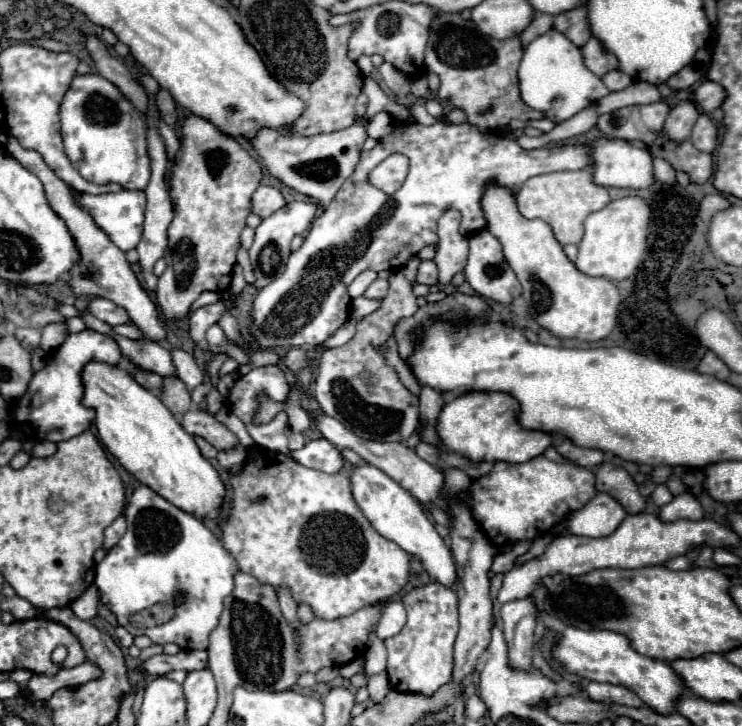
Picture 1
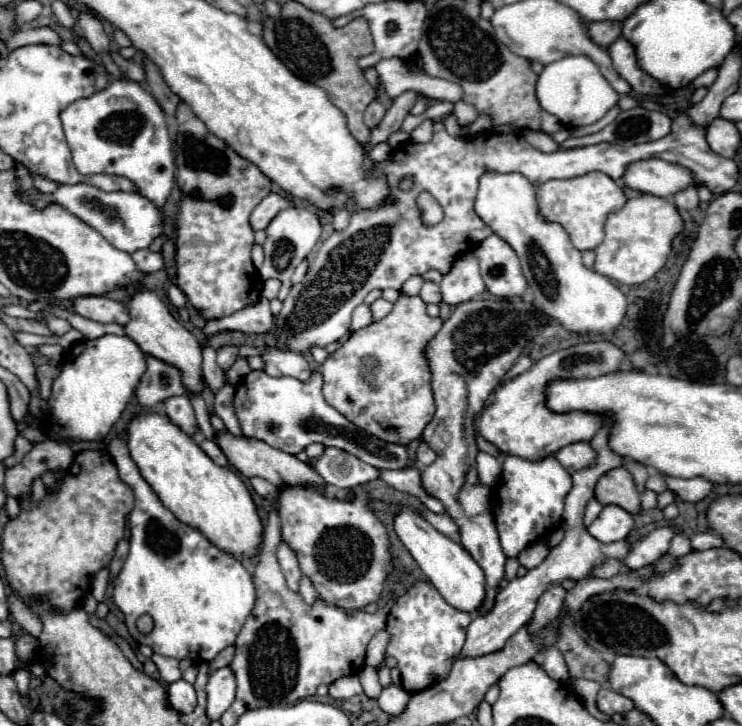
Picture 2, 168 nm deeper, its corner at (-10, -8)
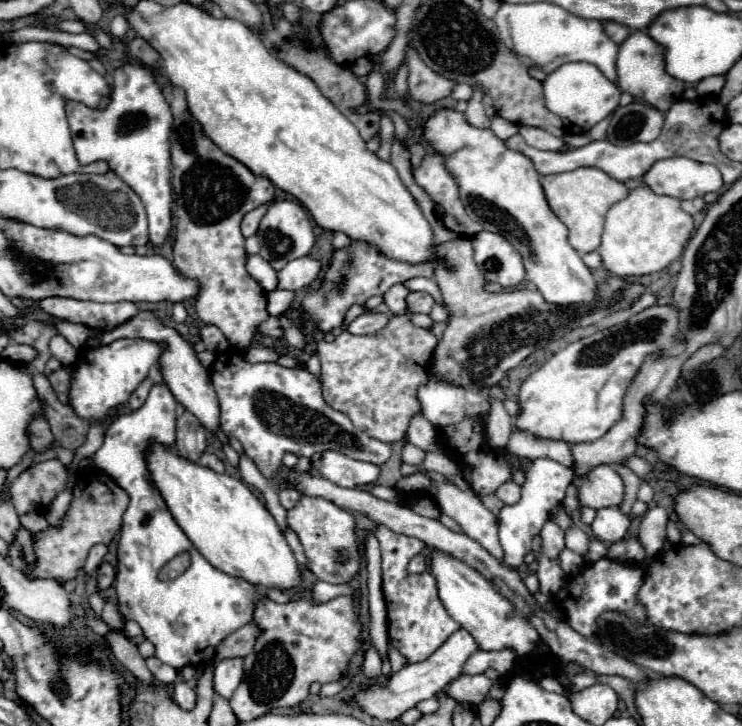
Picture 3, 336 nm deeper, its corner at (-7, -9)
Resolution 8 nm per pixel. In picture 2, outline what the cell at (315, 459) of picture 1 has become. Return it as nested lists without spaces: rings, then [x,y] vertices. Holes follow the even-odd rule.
[[[336,447],[324,449],[320,459],[314,461],[314,469],[322,475],[324,481],[348,489],[370,483],[380,477],[380,469],[374,469],[372,465],[366,465],[358,457]]]

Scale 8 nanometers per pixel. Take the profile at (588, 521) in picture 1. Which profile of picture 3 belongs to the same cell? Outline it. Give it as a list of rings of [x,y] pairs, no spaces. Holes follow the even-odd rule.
[[[601,508],[591,524],[593,536],[603,540],[605,544],[623,540],[627,530],[629,530],[629,516],[625,516],[619,508]]]

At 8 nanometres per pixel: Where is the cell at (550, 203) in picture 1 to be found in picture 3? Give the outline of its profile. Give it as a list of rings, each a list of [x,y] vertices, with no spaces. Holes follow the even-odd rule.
[[[577,168],[573,172],[543,176],[541,186],[543,186],[545,198],[547,198],[553,214],[569,228],[569,244],[579,254],[597,250],[597,246],[601,242],[601,232],[603,232],[607,210],[613,204],[617,204],[619,200],[627,198],[627,194],[629,194],[629,190],[623,182],[617,182],[615,178],[607,176],[599,168]]]

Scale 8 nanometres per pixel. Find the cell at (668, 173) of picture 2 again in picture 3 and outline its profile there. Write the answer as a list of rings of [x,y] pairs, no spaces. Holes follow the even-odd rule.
[[[683,156],[655,162],[641,176],[641,182],[655,194],[673,198],[697,198],[723,188],[721,174],[713,164],[701,164]]]

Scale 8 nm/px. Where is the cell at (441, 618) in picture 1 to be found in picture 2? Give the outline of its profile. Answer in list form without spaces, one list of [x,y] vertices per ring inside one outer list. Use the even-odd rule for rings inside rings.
[[[416,581],[402,597],[398,597],[386,621],[386,631],[390,633],[386,655],[396,657],[402,673],[402,687],[408,693],[422,691],[450,673],[454,655],[458,655],[464,645],[470,621],[472,615],[450,607],[428,581]]]

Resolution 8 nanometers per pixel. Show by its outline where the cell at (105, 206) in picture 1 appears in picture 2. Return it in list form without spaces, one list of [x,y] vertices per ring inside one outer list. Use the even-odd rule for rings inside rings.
[[[14,165],[14,173],[16,173],[16,181],[18,181],[18,197],[22,197],[22,201],[26,201],[38,209],[44,209],[52,203],[62,205],[66,211],[70,211],[72,215],[82,219],[86,225],[100,231],[104,235],[104,239],[120,251],[134,253],[138,249],[146,249],[162,233],[162,213],[140,193],[124,193],[124,191],[104,193],[102,189],[98,189],[94,185],[86,185],[86,183],[58,185],[58,189],[54,193],[42,193],[34,187],[34,181],[30,181],[30,171],[26,167]]]

